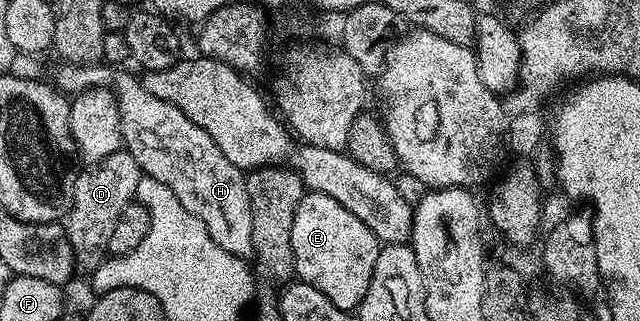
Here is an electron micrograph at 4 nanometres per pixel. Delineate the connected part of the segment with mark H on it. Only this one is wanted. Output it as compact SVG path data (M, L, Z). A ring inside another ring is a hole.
M63 62L60 65L53 79L54 87L60 92L78 94L88 88L110 88L115 93L125 151L133 154L140 173L169 186L169 190L181 198L181 206L203 223L205 230L209 230L209 238L213 238L221 250L229 250L229 254L250 261L255 255L253 214L244 169L233 166L233 162L221 154L217 142L213 142L197 122L185 118L177 106L161 98L153 98L138 75L135 77L131 72L123 72L127 70L116 70L102 62Z

